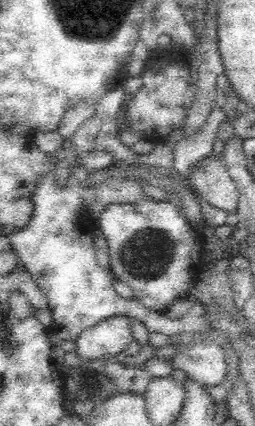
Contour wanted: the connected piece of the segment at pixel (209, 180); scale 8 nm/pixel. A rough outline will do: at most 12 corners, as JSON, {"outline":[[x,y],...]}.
{"outline":[[221,158],[194,163],[194,192],[234,214],[236,184]]}

